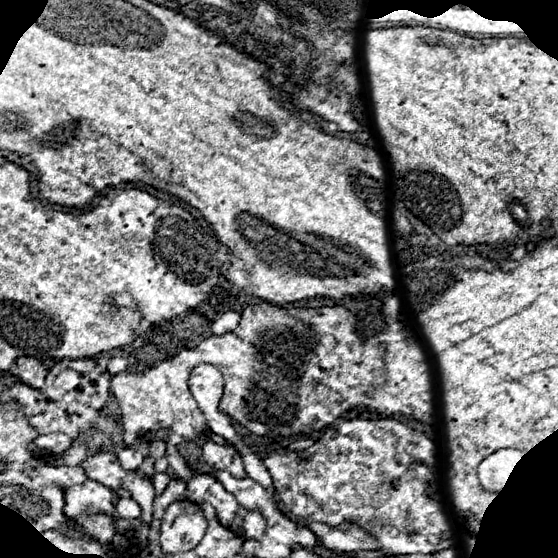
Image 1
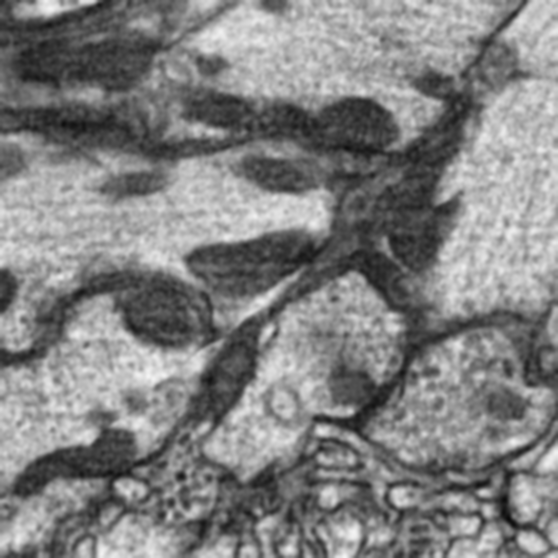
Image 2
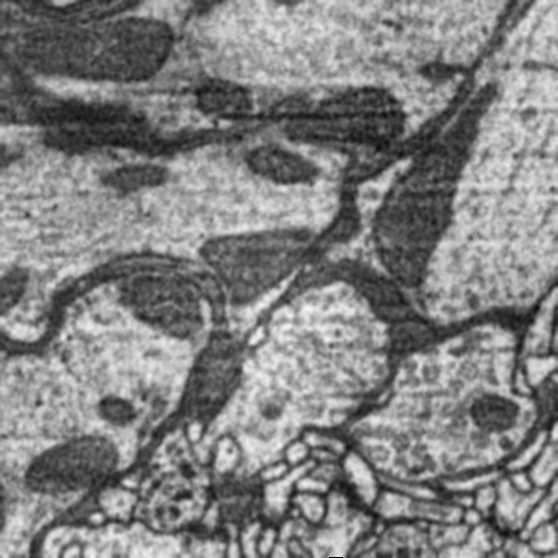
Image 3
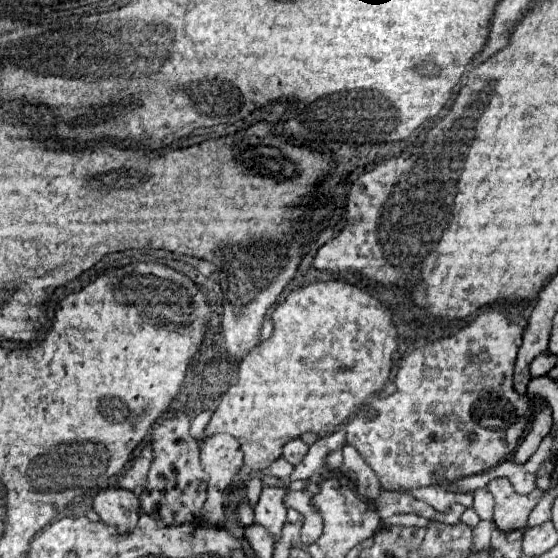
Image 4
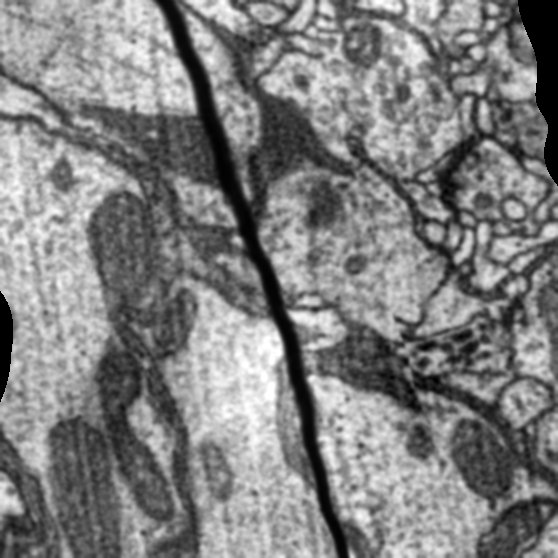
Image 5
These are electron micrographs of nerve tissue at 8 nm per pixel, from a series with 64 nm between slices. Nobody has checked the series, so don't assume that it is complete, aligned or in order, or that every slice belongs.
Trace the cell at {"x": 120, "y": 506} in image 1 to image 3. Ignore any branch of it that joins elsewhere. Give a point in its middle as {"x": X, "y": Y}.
{"x": 330, "y": 544}

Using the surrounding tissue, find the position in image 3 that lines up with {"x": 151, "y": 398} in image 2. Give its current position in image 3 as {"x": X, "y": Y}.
{"x": 138, "y": 407}

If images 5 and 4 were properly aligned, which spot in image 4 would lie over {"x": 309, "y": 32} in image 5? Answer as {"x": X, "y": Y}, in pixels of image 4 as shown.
{"x": 537, "y": 362}

